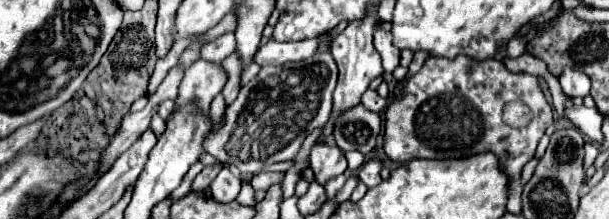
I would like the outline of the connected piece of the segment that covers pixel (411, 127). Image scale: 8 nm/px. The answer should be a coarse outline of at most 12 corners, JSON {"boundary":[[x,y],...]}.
{"boundary":[[431,56],[385,112],[383,150],[491,150],[511,182],[553,110],[503,62]]}

